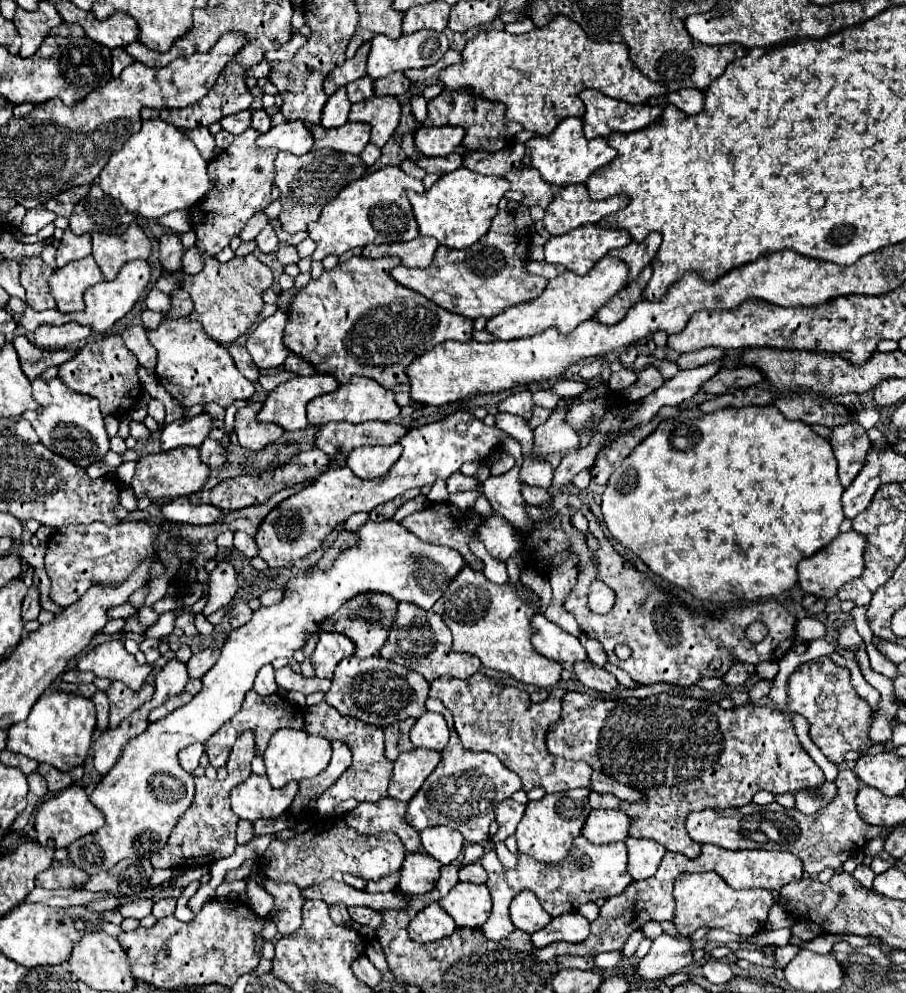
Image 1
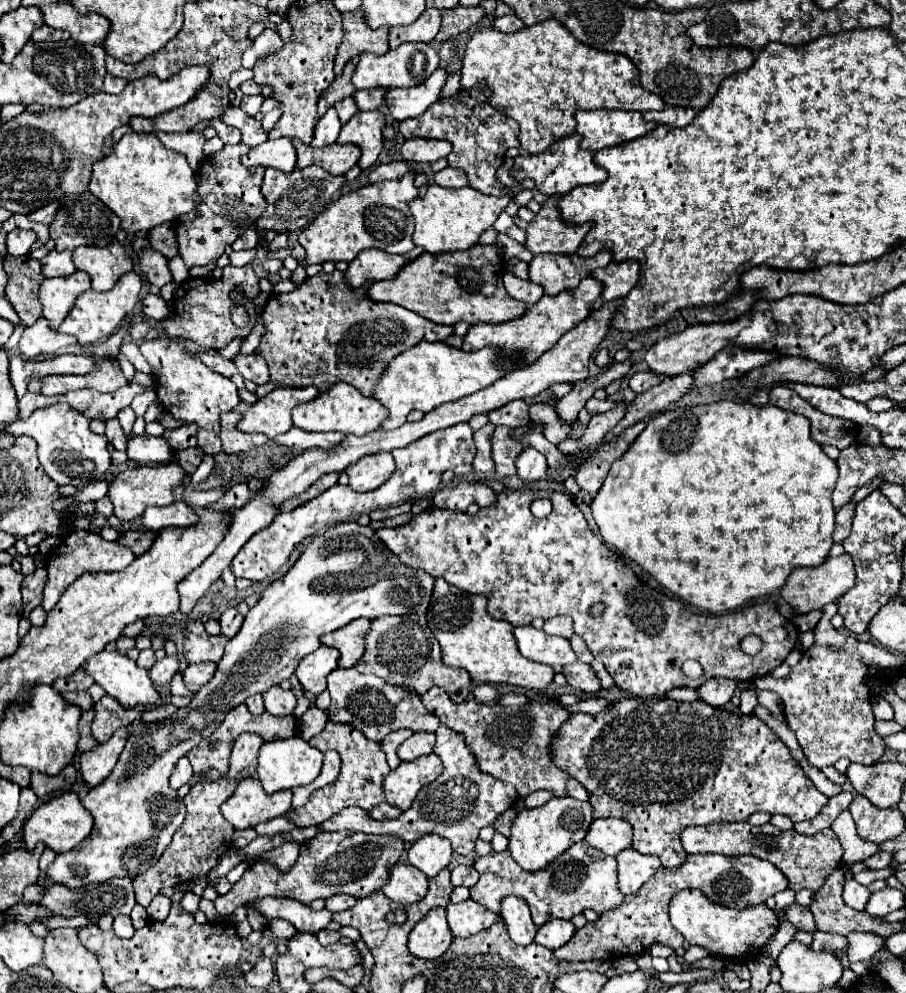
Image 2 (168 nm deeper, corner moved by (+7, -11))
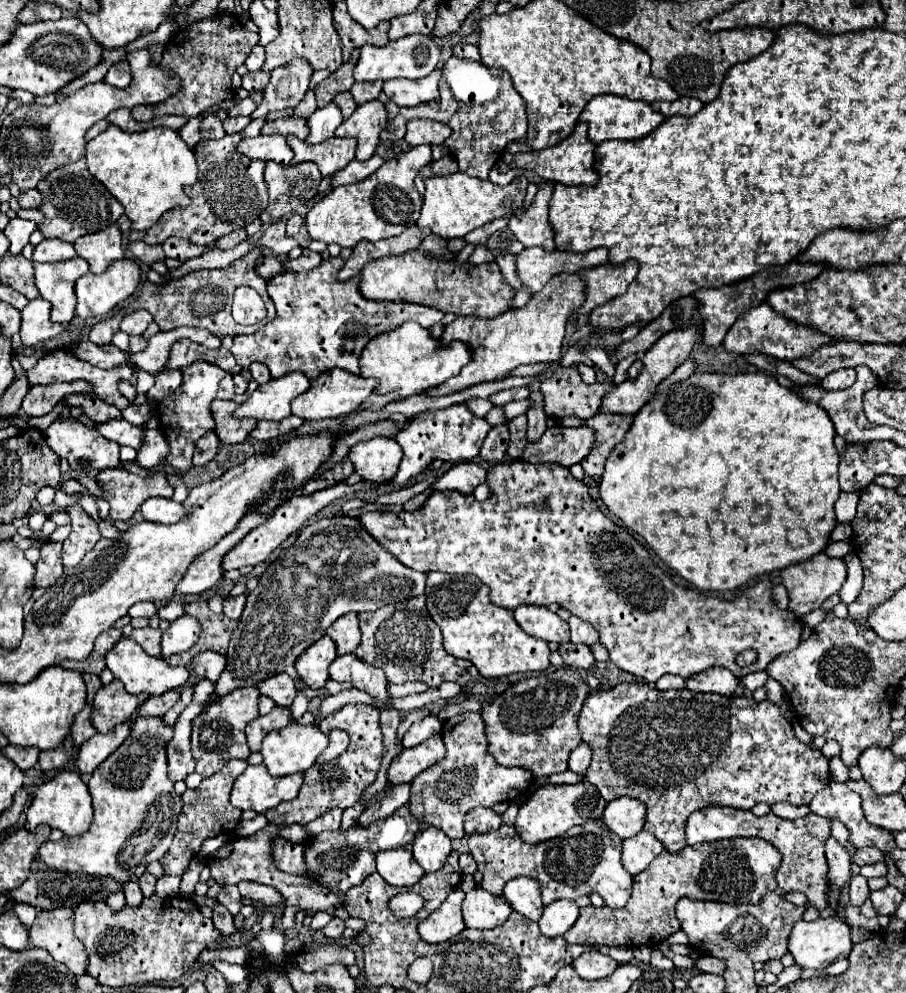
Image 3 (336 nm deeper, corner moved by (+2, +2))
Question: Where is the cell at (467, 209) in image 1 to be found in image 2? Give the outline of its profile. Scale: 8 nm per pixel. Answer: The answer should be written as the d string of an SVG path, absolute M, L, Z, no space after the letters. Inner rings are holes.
M430 185L424 197L416 197L408 205L414 219L416 219L416 229L414 229L414 235L412 235L414 245L424 247L428 253L470 249L478 243L480 235L488 227L492 227L492 223L508 207L510 201L512 201L512 195L492 197L492 195L480 193L472 187L446 189L446 187L440 187L440 185Z

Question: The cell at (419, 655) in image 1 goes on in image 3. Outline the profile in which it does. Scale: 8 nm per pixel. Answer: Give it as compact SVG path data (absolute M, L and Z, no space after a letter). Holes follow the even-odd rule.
M425 596L409 598L399 604L387 604L375 612L363 612L359 614L359 620L363 638L353 654L365 660L367 664L379 666L391 684L421 680L427 686L435 688L443 680L453 680L461 686L467 686L479 674L475 672L473 664L467 664L467 660L459 660L445 652L441 644L439 626L431 620L427 612Z

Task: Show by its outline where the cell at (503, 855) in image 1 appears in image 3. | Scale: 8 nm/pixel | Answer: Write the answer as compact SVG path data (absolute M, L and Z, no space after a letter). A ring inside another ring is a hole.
M477 808L465 816L465 832L471 834L487 834L491 830L497 830L501 826L501 816L495 814L491 808Z

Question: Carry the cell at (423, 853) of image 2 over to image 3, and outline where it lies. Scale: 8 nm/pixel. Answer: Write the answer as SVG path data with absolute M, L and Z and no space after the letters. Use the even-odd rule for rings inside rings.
M425 828L413 840L413 856L425 872L437 872L451 852L451 838L439 828Z

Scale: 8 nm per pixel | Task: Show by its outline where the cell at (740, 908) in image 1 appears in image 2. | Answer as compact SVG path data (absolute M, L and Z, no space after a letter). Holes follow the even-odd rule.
M692 889L672 897L670 921L672 921L672 927L678 933L682 933L682 937L690 945L700 945L700 947L708 949L710 955L736 959L736 961L748 961L748 959L760 955L762 947L766 945L766 941L770 937L776 935L778 925L780 925L774 911L768 909L766 905L756 905L750 909L736 911L736 909L714 905L712 901L706 901L706 897L702 897L702 893L692 891Z

